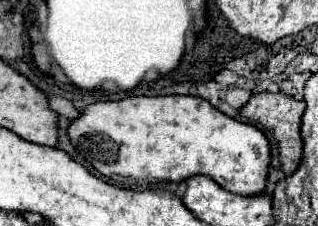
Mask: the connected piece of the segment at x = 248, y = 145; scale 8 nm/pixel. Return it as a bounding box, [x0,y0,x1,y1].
[67,97,269,195]

